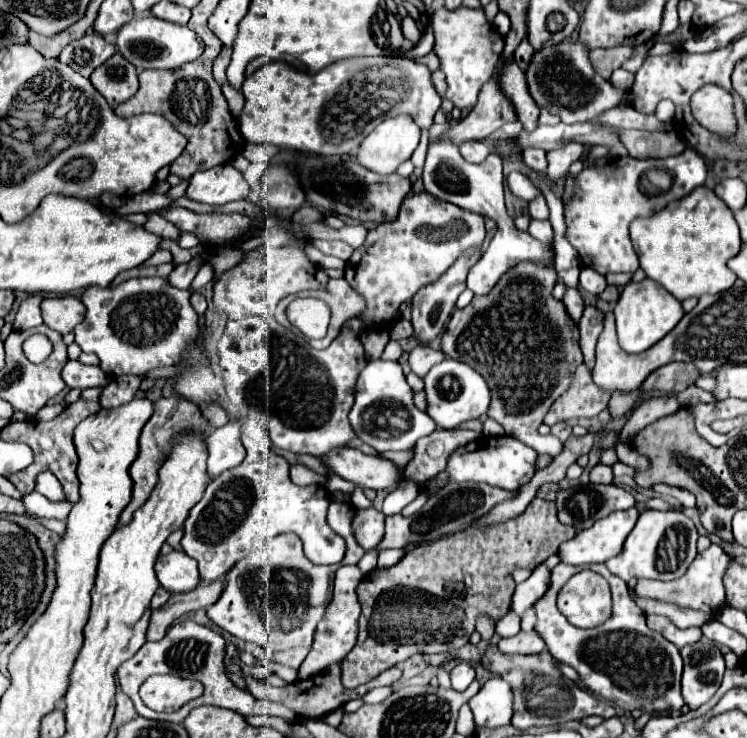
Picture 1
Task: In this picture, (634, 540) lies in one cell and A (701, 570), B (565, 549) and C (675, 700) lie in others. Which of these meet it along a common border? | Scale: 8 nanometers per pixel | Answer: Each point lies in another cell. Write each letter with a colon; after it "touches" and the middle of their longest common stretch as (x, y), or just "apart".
A: touches (671, 579)
B: touches (625, 539)
C: touches (615, 574)

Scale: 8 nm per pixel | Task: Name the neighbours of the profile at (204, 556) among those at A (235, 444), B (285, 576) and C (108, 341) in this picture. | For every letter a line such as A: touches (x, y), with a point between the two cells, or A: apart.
A: touches (234, 466)
B: touches (304, 549)
C: apart

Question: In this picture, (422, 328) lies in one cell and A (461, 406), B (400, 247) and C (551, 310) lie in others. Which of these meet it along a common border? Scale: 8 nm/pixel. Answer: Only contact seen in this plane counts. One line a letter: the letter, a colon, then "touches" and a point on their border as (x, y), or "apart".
A: apart
B: touches (445, 271)
C: touches (446, 322)

